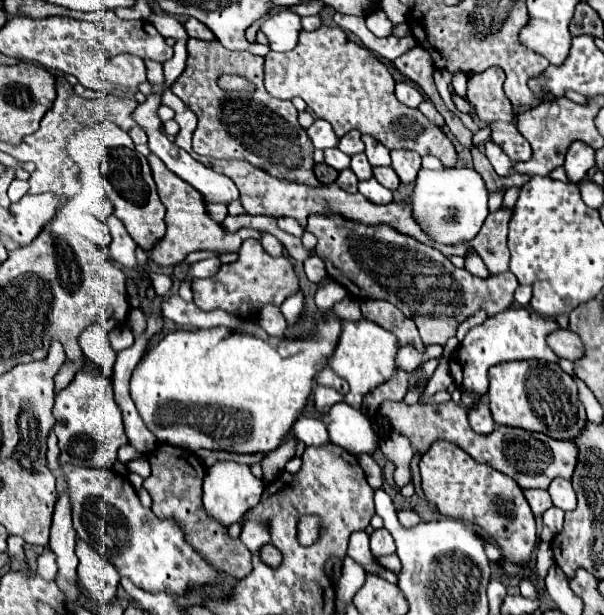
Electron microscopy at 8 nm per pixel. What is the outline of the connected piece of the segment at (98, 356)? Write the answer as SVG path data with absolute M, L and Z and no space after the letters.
M100 325L88 327L80 335L80 345L82 345L84 361L94 361L102 373L112 377L112 367L114 367L116 353L106 343L106 331Z

